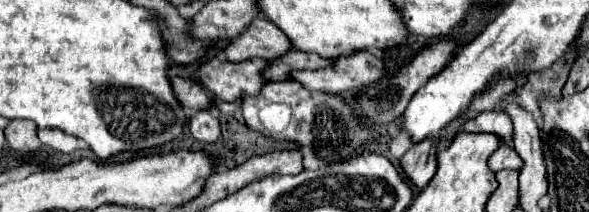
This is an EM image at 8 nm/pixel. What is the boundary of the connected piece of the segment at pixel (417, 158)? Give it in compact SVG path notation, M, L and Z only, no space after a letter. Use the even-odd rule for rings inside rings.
M425 139L415 143L403 157L401 167L417 187L425 187L437 171L437 141Z

